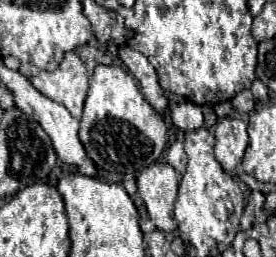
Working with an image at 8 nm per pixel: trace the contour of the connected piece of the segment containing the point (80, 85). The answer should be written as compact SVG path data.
M67 52L55 72L39 70L29 62L21 64L19 72L25 74L25 78L29 78L29 82L41 90L41 94L53 98L53 102L61 102L73 114L73 118L81 118L89 88L89 76L83 60L75 52Z

